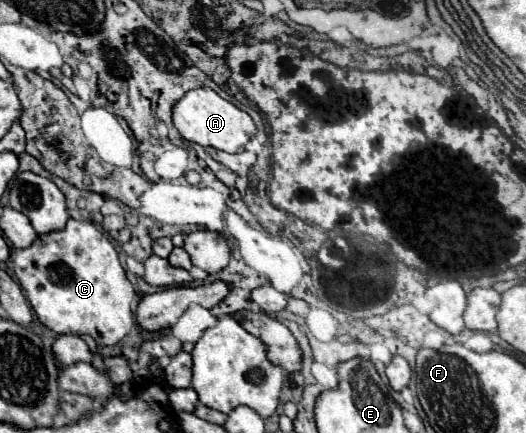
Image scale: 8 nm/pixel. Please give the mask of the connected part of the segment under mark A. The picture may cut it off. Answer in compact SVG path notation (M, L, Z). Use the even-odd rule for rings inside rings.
M208 87L192 89L180 101L176 101L172 107L172 123L186 141L198 143L202 147L214 147L226 153L244 151L244 145L256 135L256 127L250 115L232 105L230 101L222 99Z

